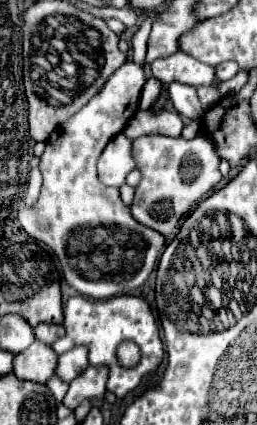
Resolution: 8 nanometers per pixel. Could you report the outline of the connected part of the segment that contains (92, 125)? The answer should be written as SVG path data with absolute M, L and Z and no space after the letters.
M125 63L105 83L103 91L99 91L99 95L95 95L95 99L91 99L91 103L87 103L83 111L79 111L79 115L73 115L67 123L63 123L63 127L57 127L51 133L45 145L45 153L41 155L41 163L39 163L39 171L43 175L41 195L33 207L19 211L21 227L33 239L47 243L59 257L63 265L65 281L81 295L89 295L93 299L109 299L109 297L123 295L123 293L129 293L131 289L141 287L151 275L157 255L161 247L165 245L165 237L159 231L145 227L133 219L129 207L119 197L119 189L107 187L97 179L97 159L103 153L105 145L115 135L119 135L129 123L129 119L135 115L145 81L147 77L145 77L143 67L135 63Z

